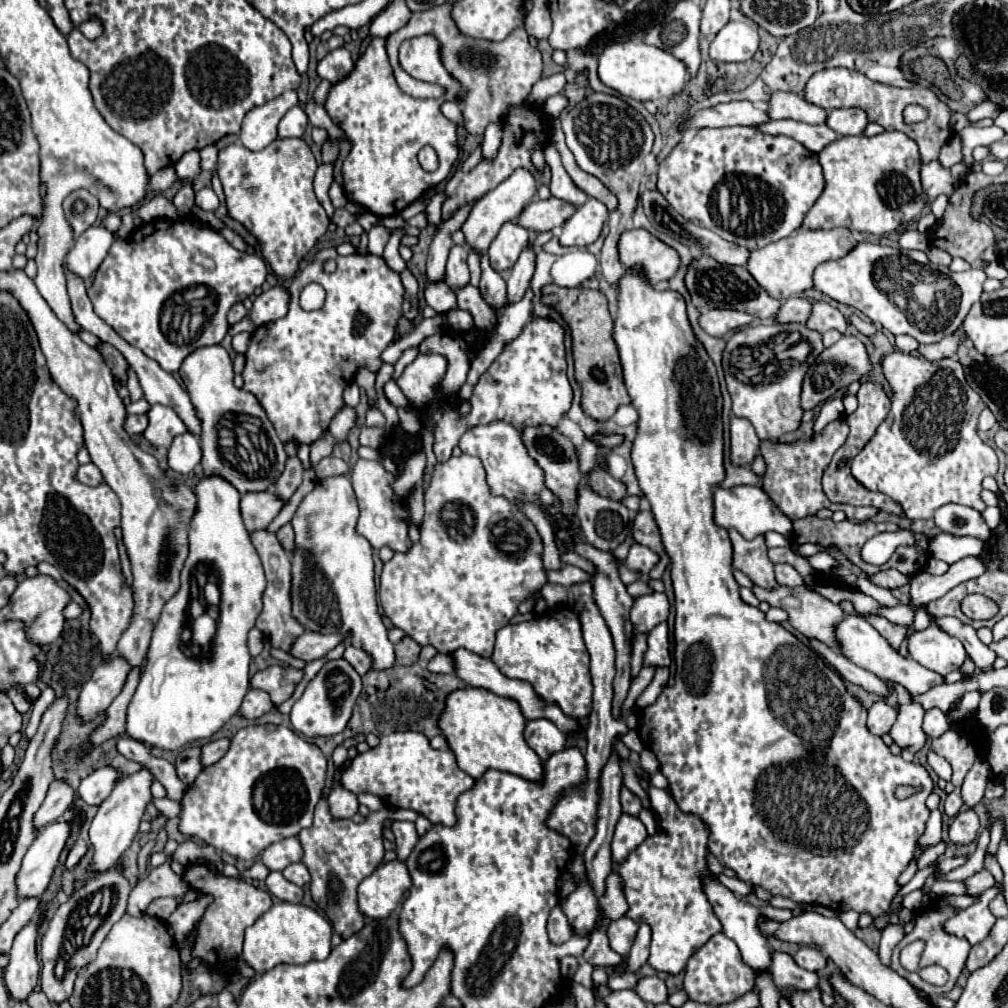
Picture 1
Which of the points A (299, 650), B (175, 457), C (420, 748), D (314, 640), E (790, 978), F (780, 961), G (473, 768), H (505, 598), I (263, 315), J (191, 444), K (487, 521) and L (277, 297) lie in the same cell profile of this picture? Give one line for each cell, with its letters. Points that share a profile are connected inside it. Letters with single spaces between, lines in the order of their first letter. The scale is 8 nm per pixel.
A D
B J
C
E F
G
H K
I L

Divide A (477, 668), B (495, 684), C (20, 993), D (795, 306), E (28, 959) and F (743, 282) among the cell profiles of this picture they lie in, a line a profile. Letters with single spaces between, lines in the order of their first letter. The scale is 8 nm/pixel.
A B
C E
D
F

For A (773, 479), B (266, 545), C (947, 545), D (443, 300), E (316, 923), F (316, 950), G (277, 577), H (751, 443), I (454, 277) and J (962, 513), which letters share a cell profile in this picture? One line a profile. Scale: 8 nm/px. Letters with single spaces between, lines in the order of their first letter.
A
B G
C
D
E F
H
I
J

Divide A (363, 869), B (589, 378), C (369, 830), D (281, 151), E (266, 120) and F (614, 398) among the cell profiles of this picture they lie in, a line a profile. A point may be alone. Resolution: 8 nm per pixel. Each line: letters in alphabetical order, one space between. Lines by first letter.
A C
B F
D
E

